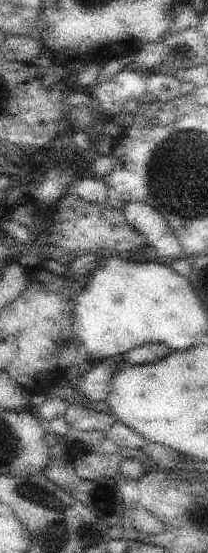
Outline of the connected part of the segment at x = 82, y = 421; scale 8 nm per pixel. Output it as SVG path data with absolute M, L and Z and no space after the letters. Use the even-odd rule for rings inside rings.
M71 403L66 409L64 418L73 429L81 431L97 431L107 432L118 419L112 413L97 412L93 409L85 409L83 403L75 405Z

